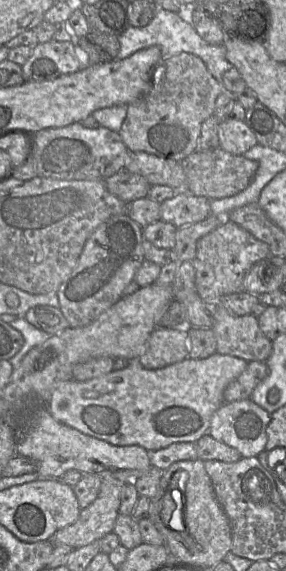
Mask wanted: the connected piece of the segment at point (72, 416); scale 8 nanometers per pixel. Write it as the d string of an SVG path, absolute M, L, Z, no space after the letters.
M214 353L211 356L203 359L192 359L190 357L159 369L146 369L138 359L129 359L127 367L120 370L113 370L103 376L96 377L87 381L77 381L70 379L61 383L52 392L51 398L47 404L47 408L52 417L68 426L71 426L78 431L90 435L92 437L104 440L110 444L117 446L138 445L146 450L157 450L169 446L172 443L178 442L196 442L200 437L208 432L210 419L213 413L219 409L224 403L223 391L226 386L235 380L247 367L248 362L244 359L233 357L230 355L222 355Z

